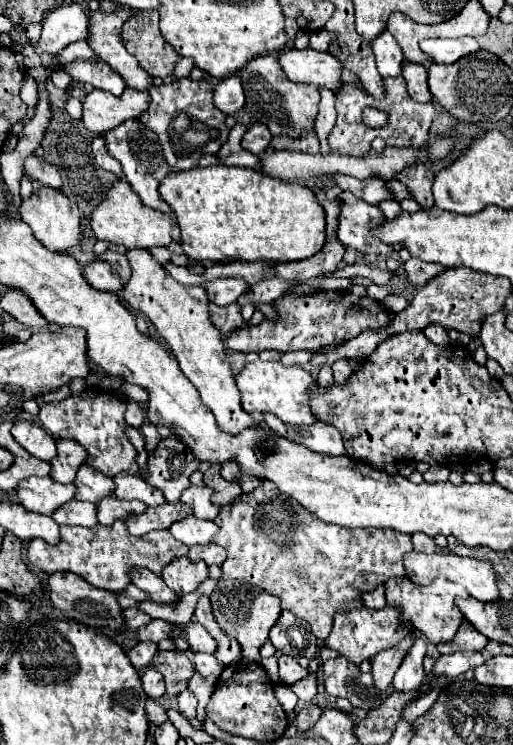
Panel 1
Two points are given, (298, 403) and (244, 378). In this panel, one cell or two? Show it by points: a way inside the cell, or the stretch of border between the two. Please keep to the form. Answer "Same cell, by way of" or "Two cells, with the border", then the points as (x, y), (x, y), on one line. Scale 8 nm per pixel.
Same cell, by way of (283, 394)

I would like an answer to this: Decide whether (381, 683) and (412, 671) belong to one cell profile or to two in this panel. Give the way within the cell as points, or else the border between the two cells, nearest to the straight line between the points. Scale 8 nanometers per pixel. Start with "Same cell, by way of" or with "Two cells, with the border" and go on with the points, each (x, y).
Two cells, with the border (392, 684), (393, 676), (396, 674), (398, 667), (400, 667), (404, 657), (406, 657), (408, 651), (411, 651), (412, 645), (415, 643), (416, 634)

